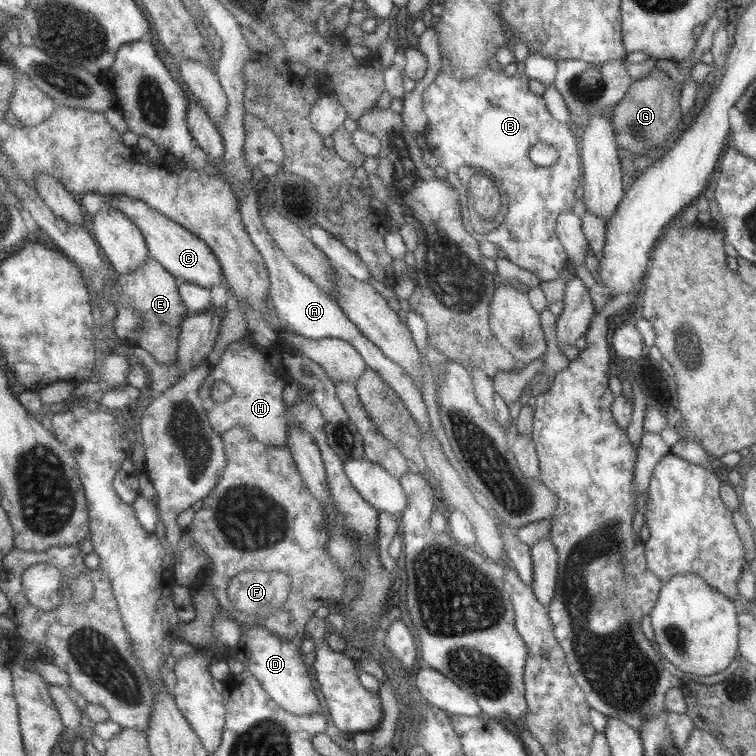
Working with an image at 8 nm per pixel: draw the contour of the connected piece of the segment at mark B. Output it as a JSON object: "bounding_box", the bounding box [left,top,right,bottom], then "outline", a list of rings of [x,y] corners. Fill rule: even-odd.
{"bounding_box":[425,67,581,280],"outline":[[[485,67],[483,72],[469,79],[457,79],[453,72],[441,71],[437,75],[437,79],[427,87],[425,110],[429,116],[427,144],[439,165],[448,171],[447,179],[452,186],[465,195],[461,182],[459,182],[459,176],[457,176],[457,170],[463,166],[488,173],[501,188],[499,191],[501,194],[500,223],[497,230],[480,235],[472,231],[472,223],[466,229],[480,243],[484,241],[496,243],[508,255],[508,259],[521,266],[522,269],[531,271],[539,277],[539,280],[557,278],[565,266],[566,253],[554,230],[556,219],[559,214],[572,210],[571,202],[575,198],[575,188],[577,188],[577,182],[581,176],[579,148],[577,148],[577,142],[575,142],[571,130],[567,128],[567,123],[555,120],[545,110],[543,98],[529,90],[527,77],[523,73],[507,76],[507,73],[503,72],[503,68],[501,71],[495,72],[490,67]],[[535,142],[551,144],[558,152],[558,158],[551,166],[541,167],[531,162],[528,150]]]}

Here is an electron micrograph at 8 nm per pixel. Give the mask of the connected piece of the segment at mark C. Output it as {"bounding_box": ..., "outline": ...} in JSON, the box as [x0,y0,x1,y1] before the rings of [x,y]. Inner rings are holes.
{"bounding_box":[82,193,224,288],"outline":[[[89,193],[82,198],[82,207],[89,215],[96,215],[105,207],[111,206],[121,210],[126,216],[129,216],[139,225],[145,240],[147,240],[147,248],[149,248],[149,257],[153,260],[161,261],[165,268],[175,276],[177,286],[182,283],[189,282],[199,284],[205,288],[217,286],[221,284],[221,272],[224,272],[221,261],[216,253],[194,232],[191,232],[185,225],[178,224],[175,220],[164,216],[151,205],[140,199],[127,197],[125,195],[113,196],[111,200],[107,200],[107,196],[95,193]]]}

